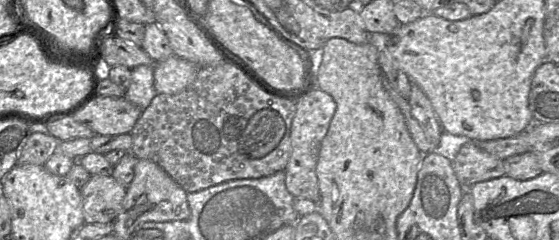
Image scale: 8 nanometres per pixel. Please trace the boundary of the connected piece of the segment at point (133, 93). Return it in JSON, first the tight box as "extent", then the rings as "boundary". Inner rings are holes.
{"extent":[124,65,157,110],"boundary":[[[140,65],[132,69],[131,82],[124,98],[145,110],[157,95],[154,87],[154,67]]]}

